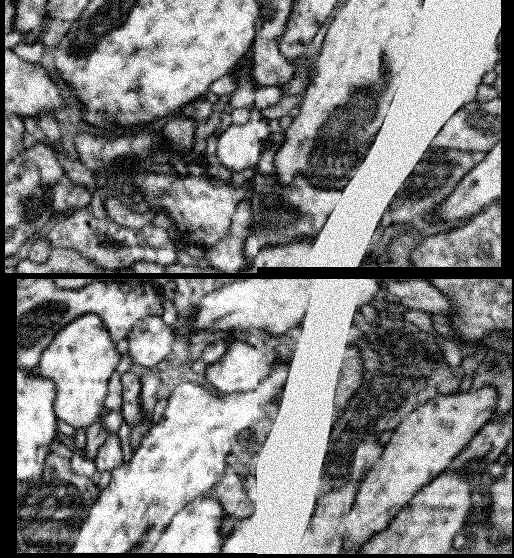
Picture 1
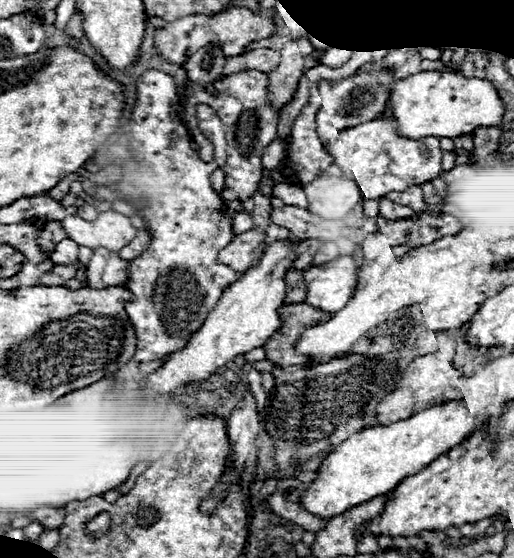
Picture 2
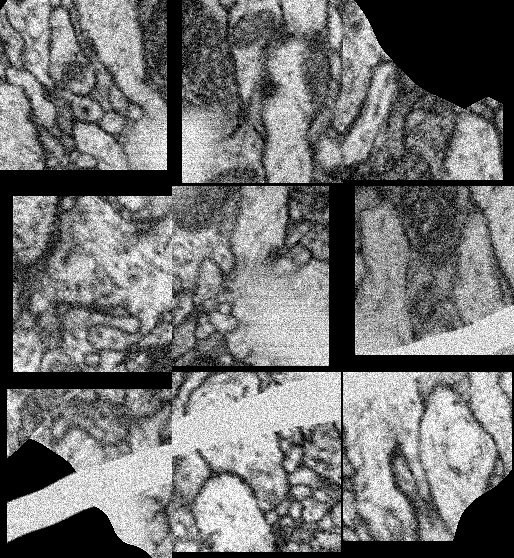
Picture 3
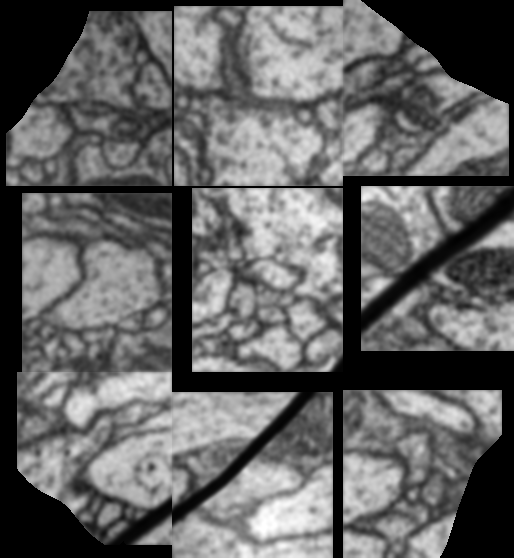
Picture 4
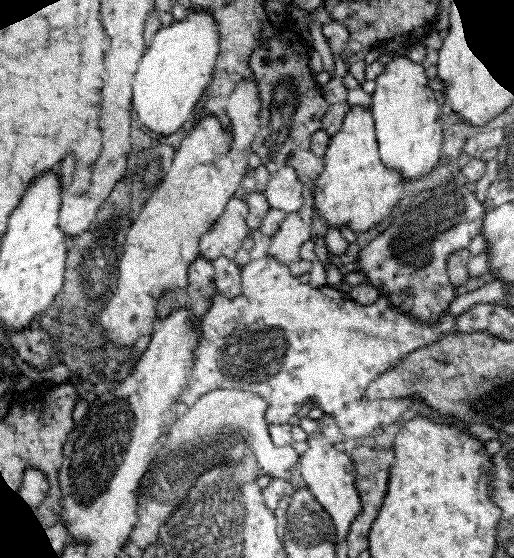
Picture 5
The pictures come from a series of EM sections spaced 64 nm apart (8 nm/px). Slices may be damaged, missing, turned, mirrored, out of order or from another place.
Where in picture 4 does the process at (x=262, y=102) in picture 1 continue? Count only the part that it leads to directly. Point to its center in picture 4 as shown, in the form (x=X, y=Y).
(x=377, y=163)

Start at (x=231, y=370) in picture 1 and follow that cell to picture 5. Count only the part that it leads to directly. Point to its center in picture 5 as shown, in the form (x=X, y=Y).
(x=229, y=229)

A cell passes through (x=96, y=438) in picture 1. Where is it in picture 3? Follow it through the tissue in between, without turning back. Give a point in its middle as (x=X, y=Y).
(x=313, y=512)

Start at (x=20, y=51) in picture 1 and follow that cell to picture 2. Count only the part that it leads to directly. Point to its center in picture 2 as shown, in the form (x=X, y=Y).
(x=75, y=30)

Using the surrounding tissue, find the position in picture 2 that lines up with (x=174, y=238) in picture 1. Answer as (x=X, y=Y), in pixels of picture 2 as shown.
(x=225, y=200)

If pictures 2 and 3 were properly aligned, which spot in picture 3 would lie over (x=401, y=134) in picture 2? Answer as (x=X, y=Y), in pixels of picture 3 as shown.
(x=240, y=487)

